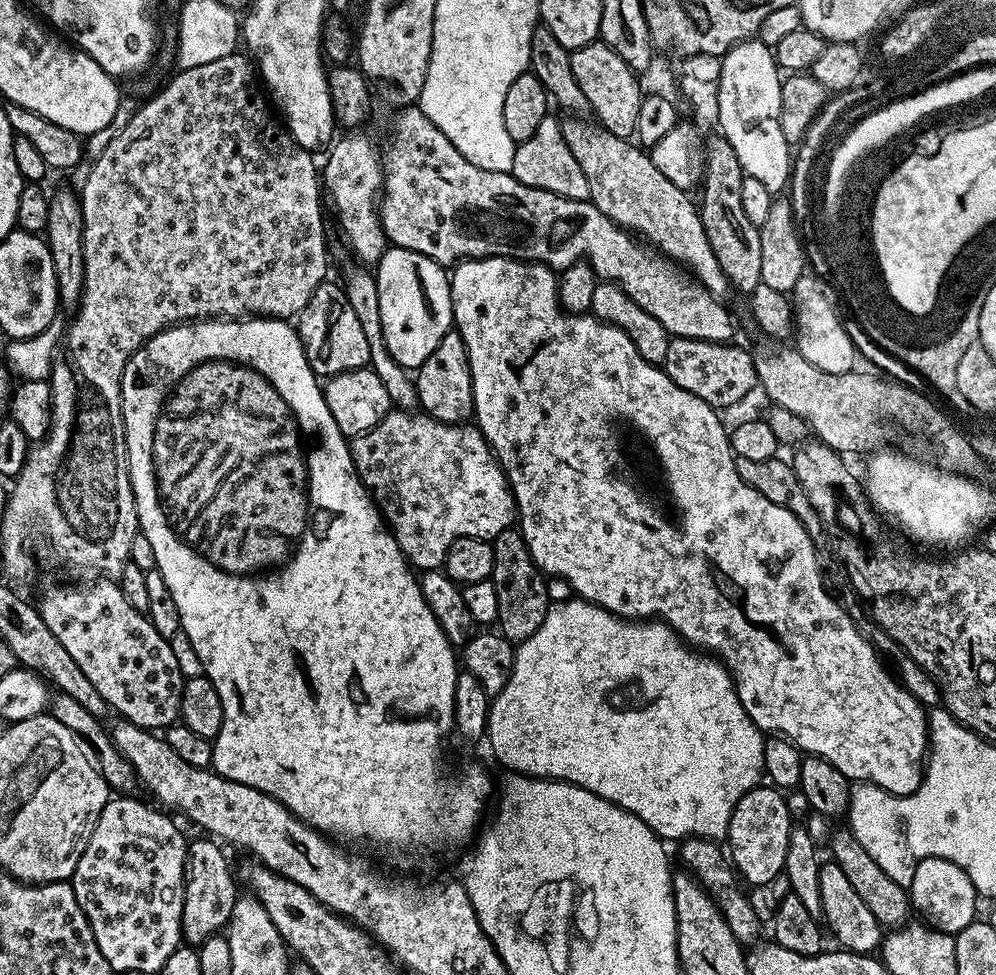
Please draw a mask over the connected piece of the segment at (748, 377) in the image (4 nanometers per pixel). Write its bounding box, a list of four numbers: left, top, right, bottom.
[664,336,758,410]

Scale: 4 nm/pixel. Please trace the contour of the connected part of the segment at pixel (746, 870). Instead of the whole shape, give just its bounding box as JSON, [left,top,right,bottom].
[726,786,794,885]

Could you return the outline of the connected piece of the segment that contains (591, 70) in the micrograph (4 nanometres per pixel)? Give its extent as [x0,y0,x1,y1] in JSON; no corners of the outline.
[570,42,642,137]

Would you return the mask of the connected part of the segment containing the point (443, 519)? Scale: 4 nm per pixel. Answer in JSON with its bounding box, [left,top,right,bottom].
[351,410,518,570]

